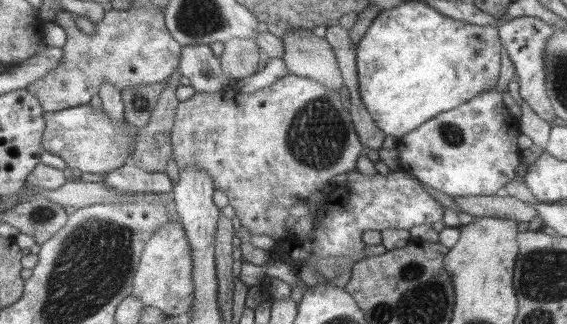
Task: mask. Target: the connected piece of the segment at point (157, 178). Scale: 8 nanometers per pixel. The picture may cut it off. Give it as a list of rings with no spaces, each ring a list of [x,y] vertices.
[[[131,163],[105,175],[101,183],[120,193],[170,194],[172,180],[164,172],[146,172]]]

